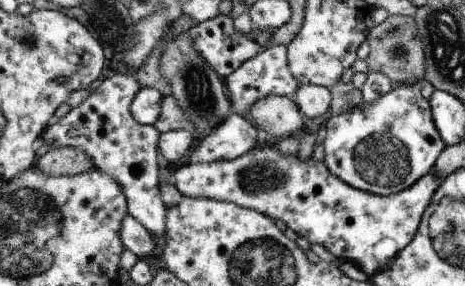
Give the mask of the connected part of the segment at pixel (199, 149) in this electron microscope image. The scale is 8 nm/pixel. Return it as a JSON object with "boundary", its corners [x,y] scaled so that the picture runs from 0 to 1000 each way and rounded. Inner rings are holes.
{"boundary":[[[497,392],[486,420],[456,448],[454,465],[426,483],[402,573],[512,552],[553,507],[551,483],[555,455],[527,406]]]}

